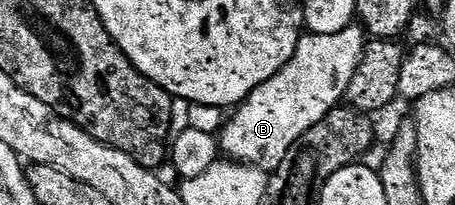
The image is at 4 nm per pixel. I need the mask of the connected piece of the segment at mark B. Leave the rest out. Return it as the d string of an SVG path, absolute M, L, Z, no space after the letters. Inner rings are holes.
M354 23L343 31L335 31L335 35L319 35L318 33L306 32L295 47L295 55L283 68L267 83L255 87L247 100L236 106L234 115L226 120L224 129L219 134L219 149L230 161L236 161L243 165L254 165L257 169L272 171L287 159L287 151L315 123L319 123L332 109L338 108L346 100L349 92L351 79L361 66L361 60L365 57L365 46L367 44L367 33L360 24Z

